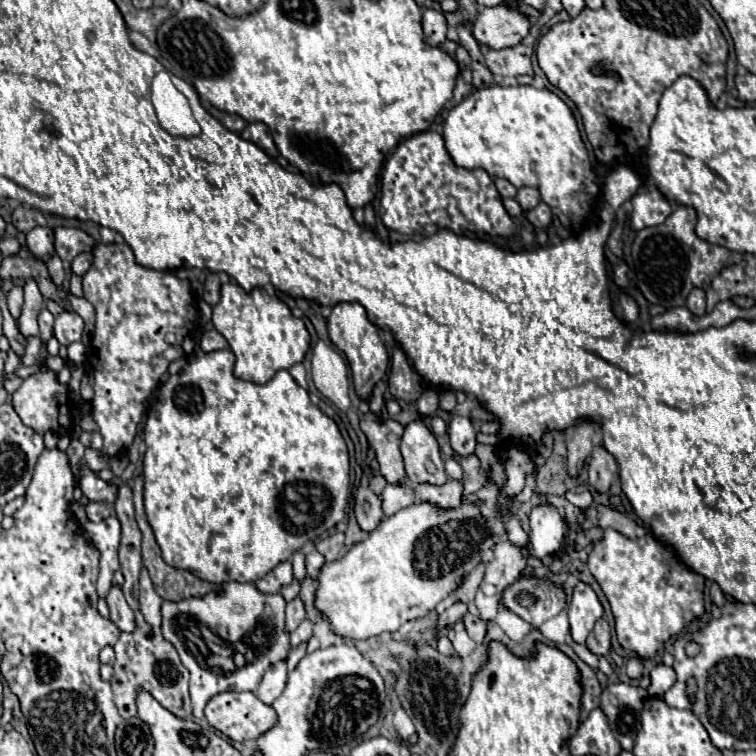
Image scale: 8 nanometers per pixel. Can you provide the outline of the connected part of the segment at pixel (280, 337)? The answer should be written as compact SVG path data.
M237 283L221 285L221 301L213 307L213 325L229 341L231 351L235 353L235 377L251 383L267 383L279 369L291 369L295 363L301 363L309 349L309 331L305 329L303 319L295 317L291 309L277 297L269 295L263 287L245 291Z

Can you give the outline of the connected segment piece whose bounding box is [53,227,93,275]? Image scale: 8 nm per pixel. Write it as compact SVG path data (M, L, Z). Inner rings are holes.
M57 227L53 229L53 237L55 237L55 253L57 257L63 261L65 273L71 273L71 261L75 255L91 251L93 247L93 239L81 231L81 229L71 229L71 227Z

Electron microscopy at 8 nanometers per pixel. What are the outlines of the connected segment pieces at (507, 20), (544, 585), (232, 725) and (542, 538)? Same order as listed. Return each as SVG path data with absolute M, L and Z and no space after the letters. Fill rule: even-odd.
M505 3L497 7L485 7L473 21L473 35L481 45L489 49L505 49L521 43L531 29L527 15Z
M521 577L515 585L511 585L503 595L505 607L509 607L513 613L523 617L529 625L539 627L547 617L555 617L561 609L565 609L565 593L563 589L557 589L545 579L535 577ZM521 591L529 591L529 595L535 599L533 605L523 607L517 599Z
M223 691L217 693L209 699L209 703L205 705L205 719L211 727L215 727L217 731L221 731L223 735L227 735L233 741L253 741L259 735L263 735L263 731L271 729L275 725L275 711L271 711L269 705L265 705L261 699L257 699L253 693L249 691Z
M539 505L529 517L529 551L533 557L555 553L565 539L565 525L553 505Z

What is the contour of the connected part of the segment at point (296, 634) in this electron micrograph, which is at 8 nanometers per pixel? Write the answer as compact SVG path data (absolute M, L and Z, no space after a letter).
M305 619L305 621L301 621L301 625L291 633L291 645L297 647L299 643L307 641L309 637L311 637L311 621Z

